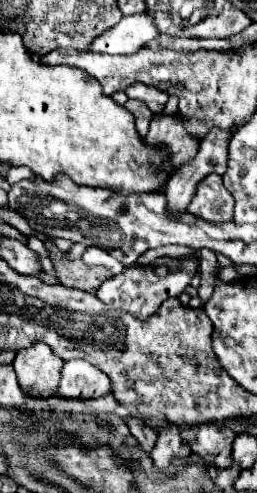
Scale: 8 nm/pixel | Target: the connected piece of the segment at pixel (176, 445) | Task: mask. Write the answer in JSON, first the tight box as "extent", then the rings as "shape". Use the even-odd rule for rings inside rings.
{"extent":[151,424,191,468],"shape":[[[171,424],[167,432],[157,432],[157,442],[151,450],[151,458],[157,468],[169,468],[171,458],[175,456],[183,458],[189,454],[191,454],[191,448],[187,448],[187,442],[181,438],[181,430],[175,424]]]}

